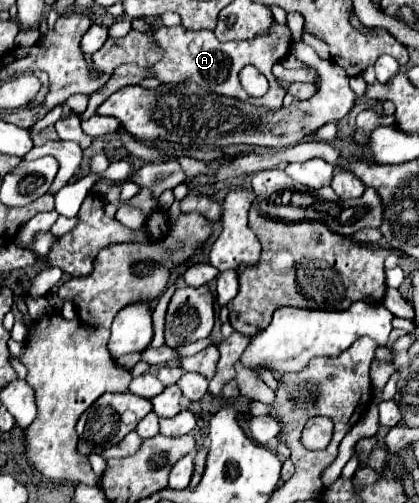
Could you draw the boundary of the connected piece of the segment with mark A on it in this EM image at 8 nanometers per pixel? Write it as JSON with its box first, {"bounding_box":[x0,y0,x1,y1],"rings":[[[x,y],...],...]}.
{"bounding_box":[80,24,292,118],"rings":[[[274,24],[270,34],[254,38],[254,40],[242,40],[242,42],[220,42],[212,30],[184,30],[182,26],[158,26],[154,30],[154,40],[158,44],[158,48],[164,50],[164,58],[160,62],[156,62],[150,68],[138,68],[136,64],[122,64],[114,70],[112,78],[102,86],[100,92],[94,92],[90,96],[90,104],[88,110],[80,116],[80,118],[90,118],[96,114],[96,108],[116,90],[130,86],[130,84],[138,84],[142,78],[158,78],[160,82],[184,82],[184,80],[192,80],[200,86],[204,86],[204,90],[212,90],[216,94],[224,94],[224,96],[232,96],[238,100],[250,100],[249,95],[245,92],[238,80],[238,72],[246,66],[252,64],[256,66],[270,82],[268,92],[262,97],[262,105],[268,108],[280,108],[282,106],[282,98],[286,94],[286,90],[280,86],[280,82],[274,78],[274,74],[270,72],[272,66],[276,62],[280,62],[292,46],[292,36],[288,26],[280,26]]]}

